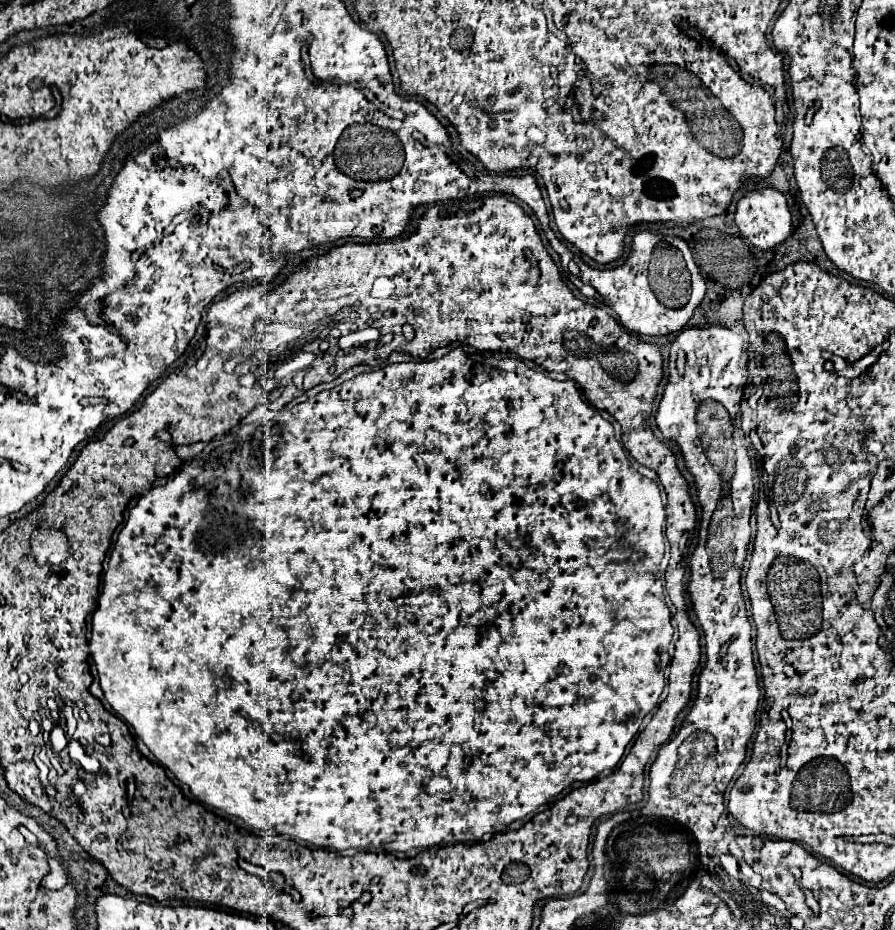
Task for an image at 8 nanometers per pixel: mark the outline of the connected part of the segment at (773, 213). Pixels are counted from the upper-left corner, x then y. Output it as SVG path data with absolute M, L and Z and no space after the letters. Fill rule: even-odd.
M766 186L760 190L748 190L744 194L746 196L736 200L736 214L734 214L736 226L740 228L742 236L748 238L754 246L764 248L764 250L774 244L784 242L786 236L790 234L790 224L792 224L792 214L788 210L784 194L772 186Z

